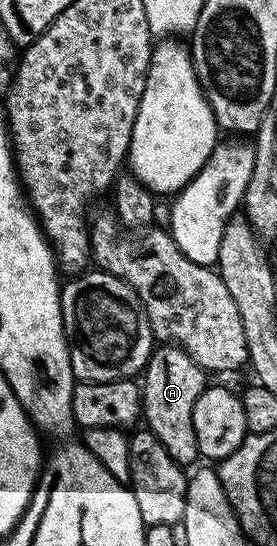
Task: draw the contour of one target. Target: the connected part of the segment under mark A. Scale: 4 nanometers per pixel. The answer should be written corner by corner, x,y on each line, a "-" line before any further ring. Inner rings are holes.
158,345
150,354
150,360
146,362
144,378
141,380
142,392
141,418
146,419
145,426
168,449
168,457
176,461
183,468
189,468
189,463
197,464
200,456
198,442
196,441
196,429
192,425
192,409
196,409
196,401
200,393
208,386
207,372
203,371
192,357
177,345

